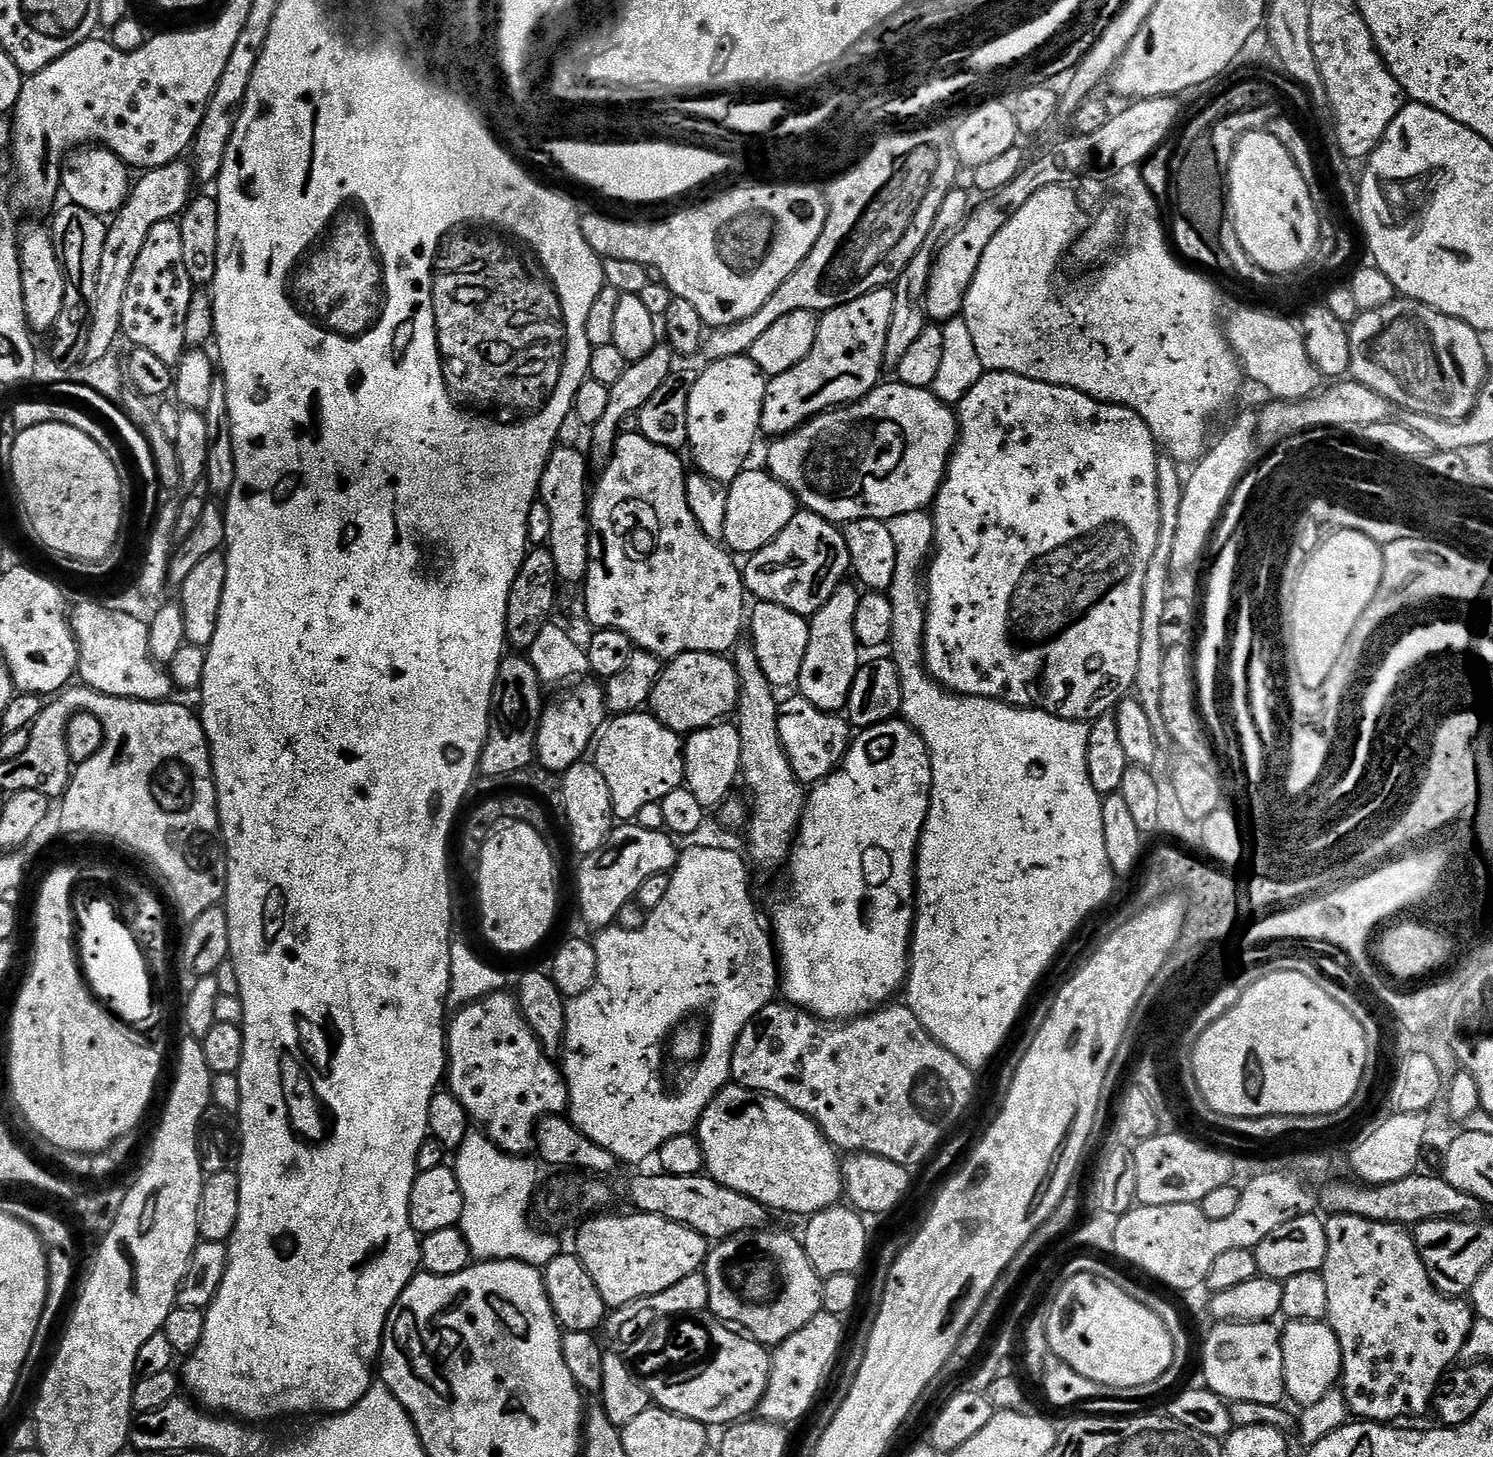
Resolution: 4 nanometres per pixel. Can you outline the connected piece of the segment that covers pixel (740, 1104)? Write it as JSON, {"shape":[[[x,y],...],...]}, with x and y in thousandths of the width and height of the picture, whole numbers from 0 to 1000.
{"shape":[[[488,743],[477,754],[476,759],[473,759],[469,767],[468,782],[474,806],[489,817],[494,817],[494,819],[505,822],[515,830],[520,829],[522,832],[531,832],[533,835],[541,836],[562,827],[566,820],[564,796],[561,789],[542,766],[518,752],[510,752],[502,747]]]}

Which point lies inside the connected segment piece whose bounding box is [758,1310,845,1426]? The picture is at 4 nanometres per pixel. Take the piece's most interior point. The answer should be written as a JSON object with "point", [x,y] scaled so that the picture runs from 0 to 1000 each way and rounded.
{"point":[536,936]}

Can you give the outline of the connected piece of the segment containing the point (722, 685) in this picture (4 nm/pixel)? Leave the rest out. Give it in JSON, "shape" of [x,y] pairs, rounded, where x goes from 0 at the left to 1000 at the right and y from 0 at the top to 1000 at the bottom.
{"shape":[[[460,447],[451,450],[444,456],[433,485],[441,496],[449,501],[460,504],[483,496],[493,485],[493,462],[487,450],[479,447]]]}

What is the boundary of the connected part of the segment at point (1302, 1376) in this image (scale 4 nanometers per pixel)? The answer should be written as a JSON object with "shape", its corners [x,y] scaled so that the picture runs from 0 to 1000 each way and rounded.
{"shape":[[[866,906],[859,909],[857,915],[859,921],[859,938],[860,938],[860,955],[862,960],[871,964],[871,967],[880,965],[888,960],[889,955],[893,955],[898,949],[900,938],[899,938],[899,924],[896,924],[896,918],[892,911],[889,907],[875,907],[874,906]]]}

